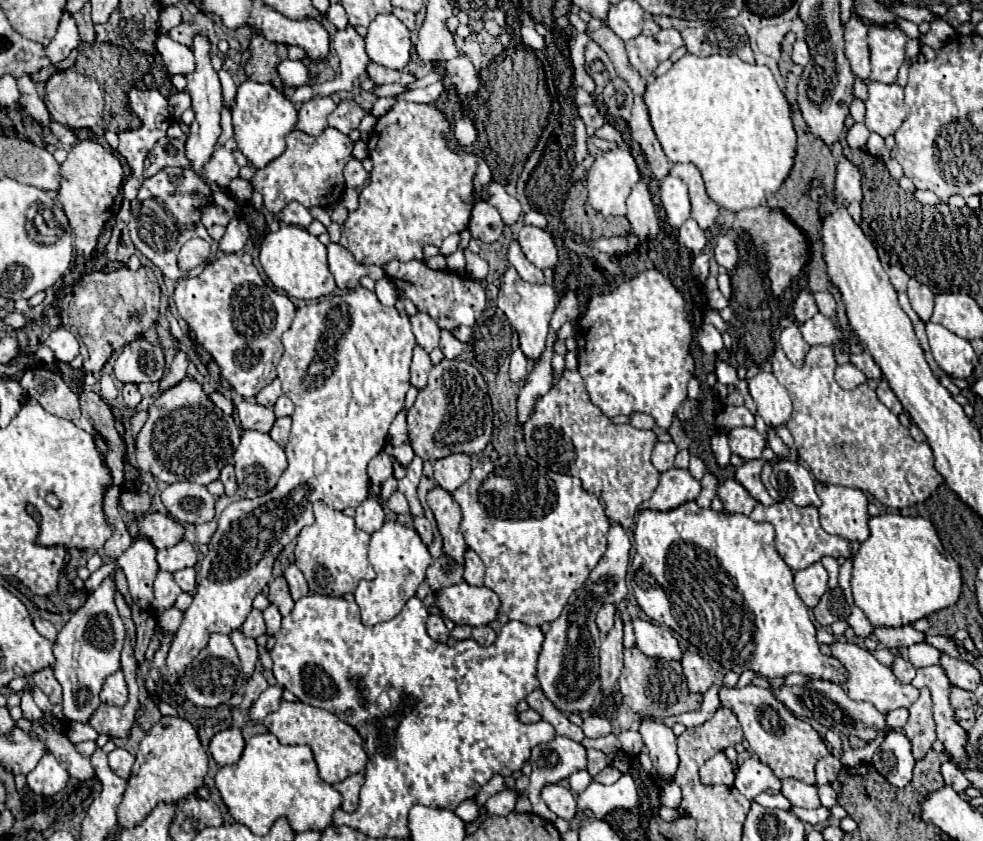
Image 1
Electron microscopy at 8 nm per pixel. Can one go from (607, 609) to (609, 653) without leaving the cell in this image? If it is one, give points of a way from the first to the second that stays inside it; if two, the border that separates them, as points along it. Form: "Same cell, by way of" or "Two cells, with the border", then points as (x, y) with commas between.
Two cells, with the border (601, 637), (604, 637), (612, 629), (615, 620), (615, 613), (617, 611)

